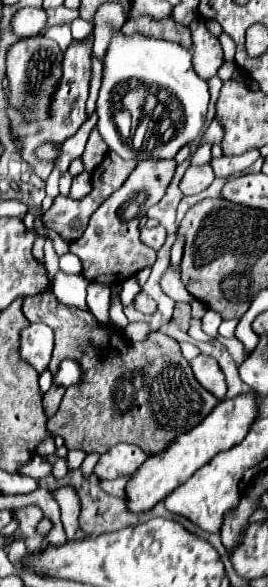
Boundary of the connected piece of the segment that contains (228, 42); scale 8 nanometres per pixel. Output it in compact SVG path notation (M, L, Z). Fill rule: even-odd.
M222 32L218 40L220 40L222 50L224 50L224 60L226 60L226 62L234 62L234 42L232 42L232 38L228 38L228 36Z

